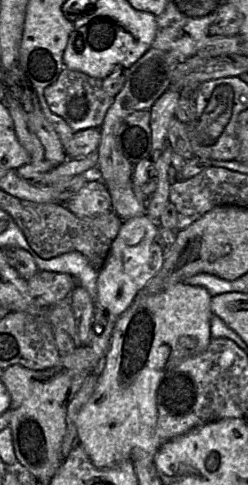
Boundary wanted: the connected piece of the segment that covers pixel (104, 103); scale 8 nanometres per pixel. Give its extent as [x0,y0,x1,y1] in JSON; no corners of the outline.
[44,67,114,132]

